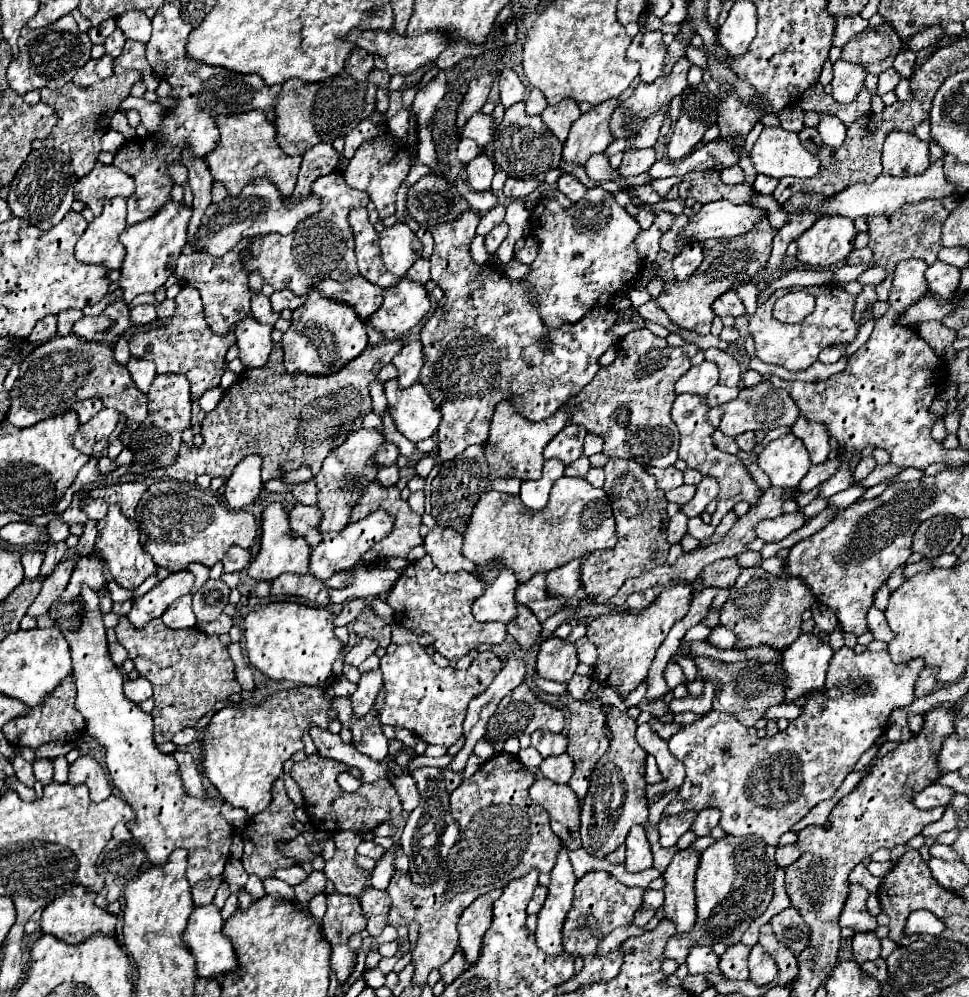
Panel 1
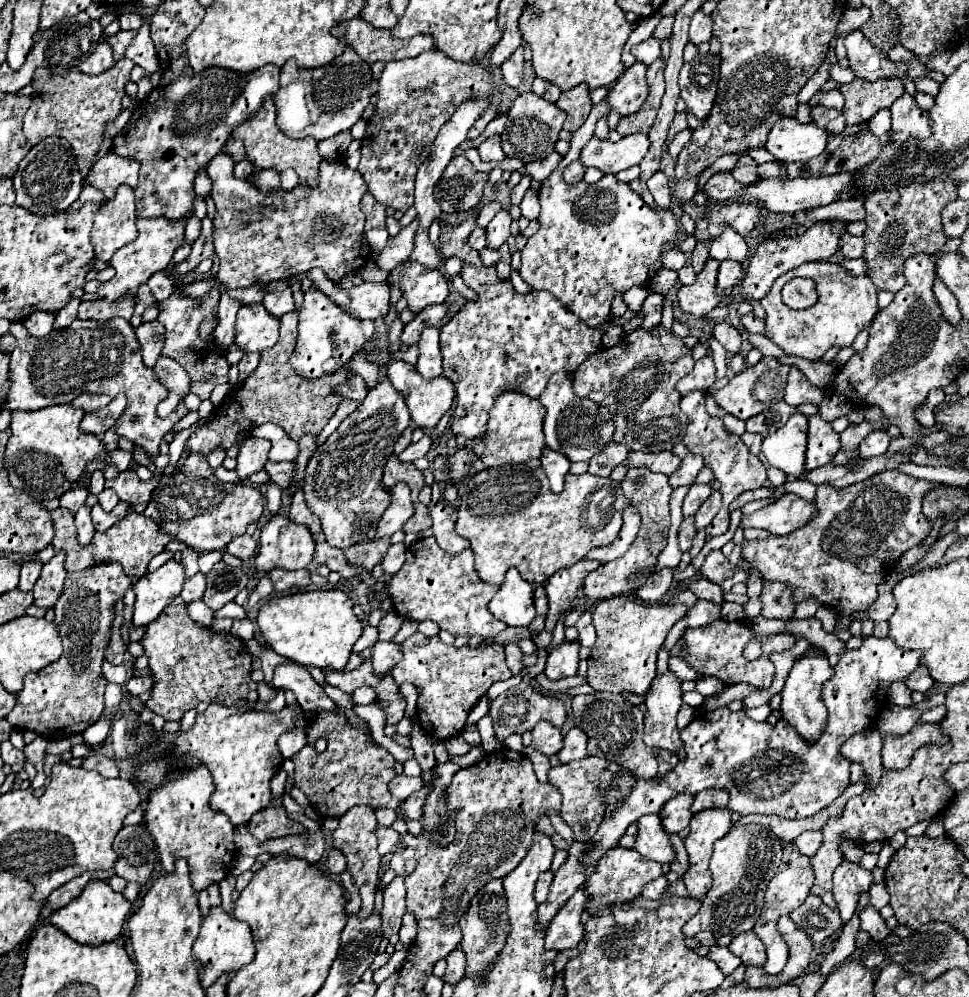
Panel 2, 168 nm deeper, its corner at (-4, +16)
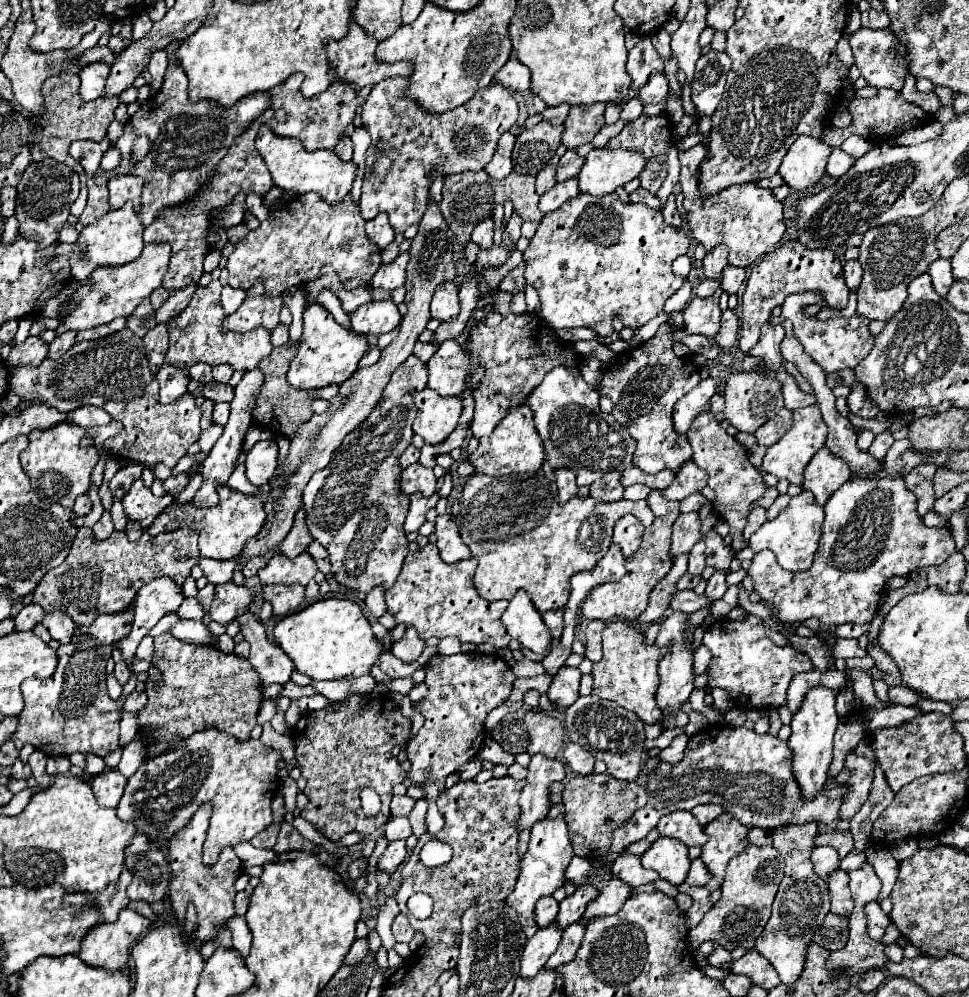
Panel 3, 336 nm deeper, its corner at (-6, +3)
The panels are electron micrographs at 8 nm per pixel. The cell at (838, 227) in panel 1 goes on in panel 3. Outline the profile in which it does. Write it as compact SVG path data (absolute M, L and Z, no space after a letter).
M785 241L775 251L767 253L757 265L753 265L747 289L743 293L743 325L739 333L739 347L743 353L751 349L761 333L761 325L771 319L771 311L781 307L791 293L815 291L823 297L823 303L833 309L843 309L849 301L849 289L843 279L843 265L829 249L807 249L799 241Z

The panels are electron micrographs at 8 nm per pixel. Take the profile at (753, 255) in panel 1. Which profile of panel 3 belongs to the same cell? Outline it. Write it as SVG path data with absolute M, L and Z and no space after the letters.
M717 291L713 297L701 299L693 297L691 303L685 307L685 331L689 335L705 335L707 339L713 339L721 329L721 309L719 309L719 295Z

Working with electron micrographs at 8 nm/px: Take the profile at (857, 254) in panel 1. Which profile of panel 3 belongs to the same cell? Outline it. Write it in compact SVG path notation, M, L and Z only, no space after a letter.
M847 261L847 263L843 265L843 275L845 275L845 281L847 281L849 291L857 293L859 285L861 285L861 275L863 275L861 263L859 263L859 261Z

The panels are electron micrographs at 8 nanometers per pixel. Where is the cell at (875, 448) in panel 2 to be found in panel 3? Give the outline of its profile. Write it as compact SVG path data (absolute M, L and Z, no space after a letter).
M883 431L883 433L875 435L875 439L873 439L871 447L869 447L869 453L871 453L873 457L877 457L879 461L883 461L883 457L885 457L887 449L893 445L893 441L895 441L893 435L891 435L889 431Z

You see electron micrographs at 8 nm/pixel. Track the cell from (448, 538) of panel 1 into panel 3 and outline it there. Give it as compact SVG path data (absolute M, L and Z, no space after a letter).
M439 515L435 521L435 537L437 537L437 547L441 551L441 559L445 563L457 563L463 559L469 559L469 547L463 545L457 525L453 523L451 515Z

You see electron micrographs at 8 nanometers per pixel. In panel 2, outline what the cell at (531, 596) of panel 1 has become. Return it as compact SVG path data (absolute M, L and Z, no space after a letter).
M581 560L569 568L561 568L551 578L547 578L547 582L543 584L547 598L549 598L549 612L545 620L547 630L553 632L559 614L571 608L571 602L577 596L577 590L583 584L585 576L597 566L599 564L595 564L595 560Z

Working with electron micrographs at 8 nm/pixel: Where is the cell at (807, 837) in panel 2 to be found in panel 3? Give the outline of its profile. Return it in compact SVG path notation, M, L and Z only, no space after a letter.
M815 847L811 861L819 877L827 877L839 869L839 853L833 847Z

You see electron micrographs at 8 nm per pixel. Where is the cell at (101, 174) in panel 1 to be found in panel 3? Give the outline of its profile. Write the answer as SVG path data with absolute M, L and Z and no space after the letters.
M117 175L109 181L109 203L111 209L123 207L127 201L133 203L135 211L141 211L141 189L143 181L135 175Z

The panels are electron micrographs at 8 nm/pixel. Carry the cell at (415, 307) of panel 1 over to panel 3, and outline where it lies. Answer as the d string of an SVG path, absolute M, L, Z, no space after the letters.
M445 281L437 287L433 301L431 301L431 317L439 321L451 321L459 315L459 287L455 281Z

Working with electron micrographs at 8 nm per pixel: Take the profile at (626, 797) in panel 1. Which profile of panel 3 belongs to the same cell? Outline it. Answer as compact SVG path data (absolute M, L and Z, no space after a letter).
M553 923L551 927L545 927L545 929L539 929L525 945L525 951L523 951L523 957L521 957L521 971L519 971L519 977L525 977L525 979L533 979L539 969L547 963L547 959L553 955L553 951L557 949L559 945L559 939L561 939L561 933L563 929L557 929L557 925Z

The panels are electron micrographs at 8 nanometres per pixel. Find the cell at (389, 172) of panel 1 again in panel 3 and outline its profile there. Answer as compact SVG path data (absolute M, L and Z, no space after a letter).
M395 77L395 79L385 79L373 85L361 111L363 127L371 135L371 145L367 149L367 159L365 159L363 195L361 195L361 205L359 205L361 215L365 217L365 221L369 221L385 211L389 213L391 227L395 229L395 233L401 233L401 235L407 227L419 225L419 221L423 219L431 183L449 173L485 169L485 165L493 159L499 137L515 125L517 115L519 115L519 105L515 97L503 85L489 85L485 89L479 89L471 101L467 101L465 105L449 113L441 115L421 113L421 109L413 105L413 101L405 101L405 97L401 97L401 85L405 85L405 81L407 77Z

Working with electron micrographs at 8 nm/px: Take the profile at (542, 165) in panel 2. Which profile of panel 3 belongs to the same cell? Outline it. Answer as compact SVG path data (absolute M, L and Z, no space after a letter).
M567 149L567 153L561 157L559 167L557 167L557 179L567 181L571 177L577 177L581 167L585 163L585 157L579 157L575 149Z

